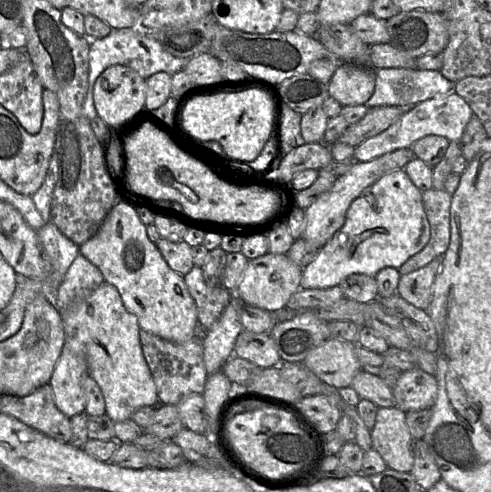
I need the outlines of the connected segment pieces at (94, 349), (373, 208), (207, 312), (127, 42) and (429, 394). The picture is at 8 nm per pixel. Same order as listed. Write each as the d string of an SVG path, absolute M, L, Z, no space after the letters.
M104 281L86 296L74 300L62 311L61 319L66 338L77 338L83 345L88 373L101 388L106 415L114 423L130 419L142 406L160 404L153 376L143 355L138 319L126 309L115 286Z
M404 168L392 171L378 179L352 201L343 226L320 249L316 258L303 269L300 289L331 288L339 285L351 274L375 276L386 267L399 270L410 257L424 248L429 238L430 225L423 206L422 191L414 185Z
M194 266L183 277L197 306L198 324L209 330L230 303L233 293L222 285L207 285L202 267L199 266Z
M134 27L114 28L106 37L91 40L90 51L88 54L88 89L83 105L83 113L90 121L98 117L93 95L95 81L97 77L109 66L120 64L130 67L142 78L147 79L158 72L166 72L172 76L183 70L187 61L173 56L163 48L154 36L146 34L143 30L137 30Z
M419 369L403 371L392 388L398 409L407 413L431 409L436 402L438 384L436 377Z

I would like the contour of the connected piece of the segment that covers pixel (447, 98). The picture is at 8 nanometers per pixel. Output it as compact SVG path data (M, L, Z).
M454 91L425 100L406 108L402 116L385 131L357 146L353 159L366 162L397 149L411 148L414 142L428 135L439 135L449 141L459 142L472 115L473 111L468 103Z

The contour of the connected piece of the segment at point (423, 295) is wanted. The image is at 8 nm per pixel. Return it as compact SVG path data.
M435 258L426 266L400 275L396 294L413 306L426 310L432 298L432 286L440 270L441 258Z

